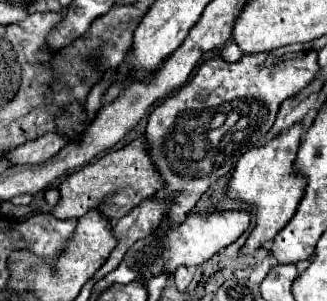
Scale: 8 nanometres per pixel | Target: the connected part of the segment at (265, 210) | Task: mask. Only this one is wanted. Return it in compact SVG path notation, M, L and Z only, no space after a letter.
M294 123L284 133L270 139L268 143L246 151L236 163L236 169L228 181L228 191L236 191L242 201L246 201L248 205L252 205L258 211L258 221L256 221L258 225L254 227L252 235L248 237L244 249L242 249L244 253L254 253L264 241L272 241L276 237L276 233L296 213L296 207L298 207L298 203L304 195L304 187L306 187L306 177L300 177L294 171L300 135L302 135L302 125Z

